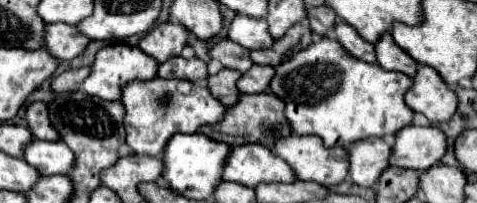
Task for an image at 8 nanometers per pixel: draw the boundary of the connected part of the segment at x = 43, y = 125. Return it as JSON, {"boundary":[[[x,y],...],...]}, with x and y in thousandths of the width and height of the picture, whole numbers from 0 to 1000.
{"boundary":[[[71,498],[55,527],[55,616],[59,616],[63,655],[71,665],[71,685],[92,685],[92,695],[122,685],[122,655],[113,645],[113,626],[101,596],[96,507],[88,507],[88,498]]]}

